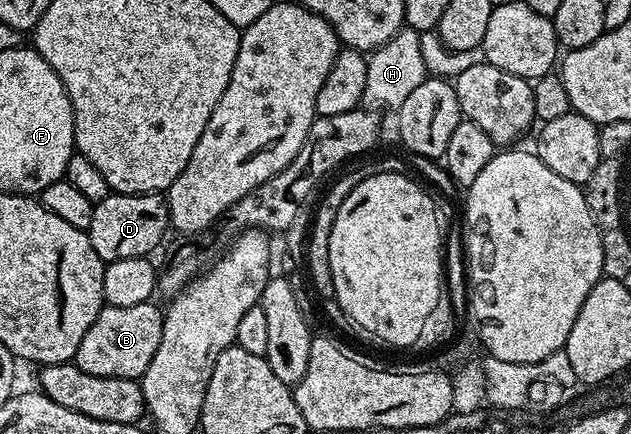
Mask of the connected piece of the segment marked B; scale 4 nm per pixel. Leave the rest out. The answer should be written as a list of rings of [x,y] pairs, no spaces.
[[[155,302],[138,304],[137,306],[105,306],[97,314],[93,326],[81,338],[81,346],[77,346],[77,354],[73,363],[85,374],[93,374],[97,378],[125,378],[126,380],[139,380],[149,370],[149,362],[153,362],[153,354],[157,354],[157,346],[161,342],[163,333],[164,313]]]

